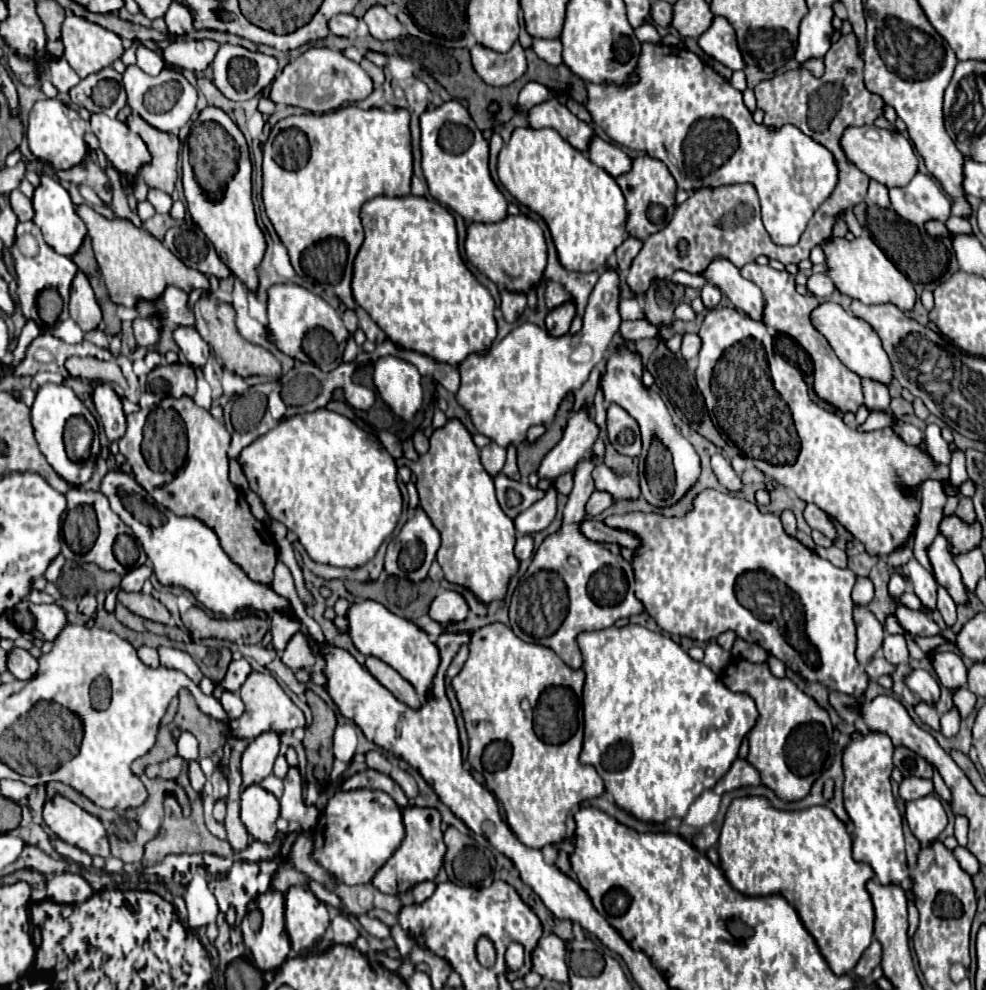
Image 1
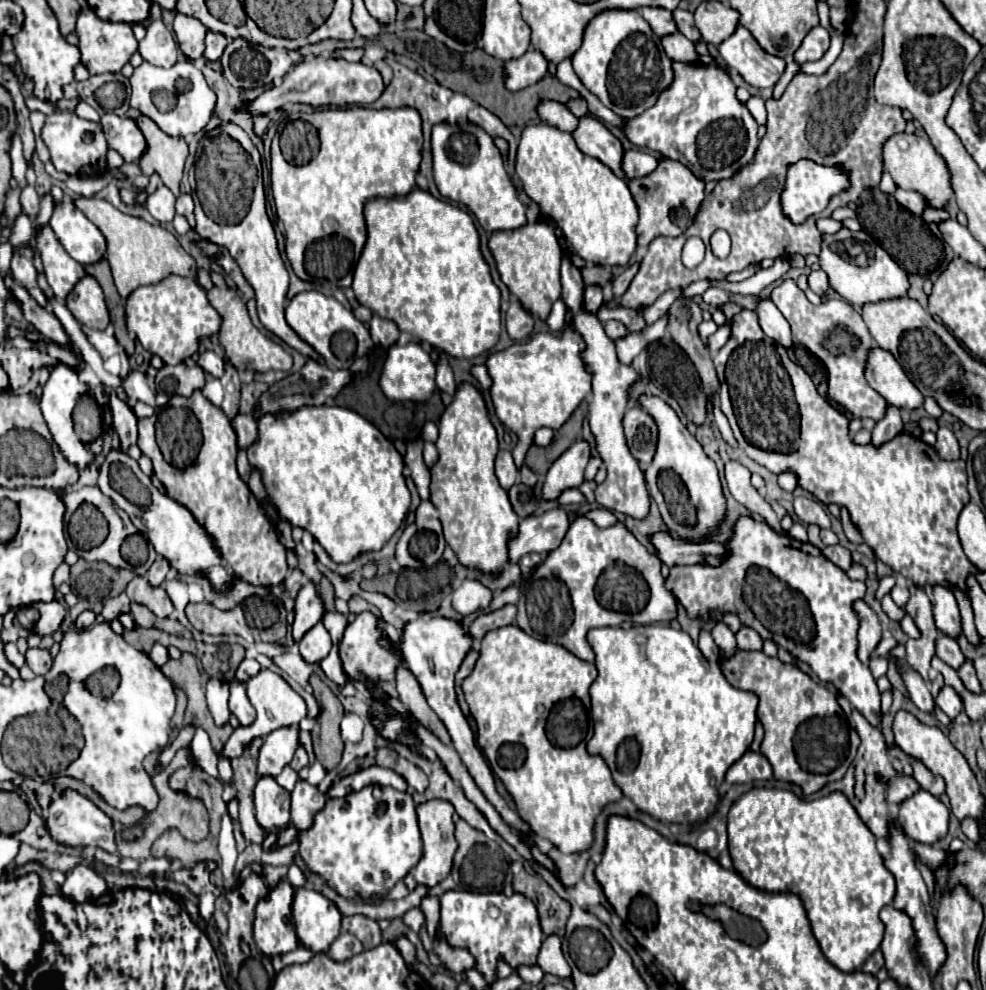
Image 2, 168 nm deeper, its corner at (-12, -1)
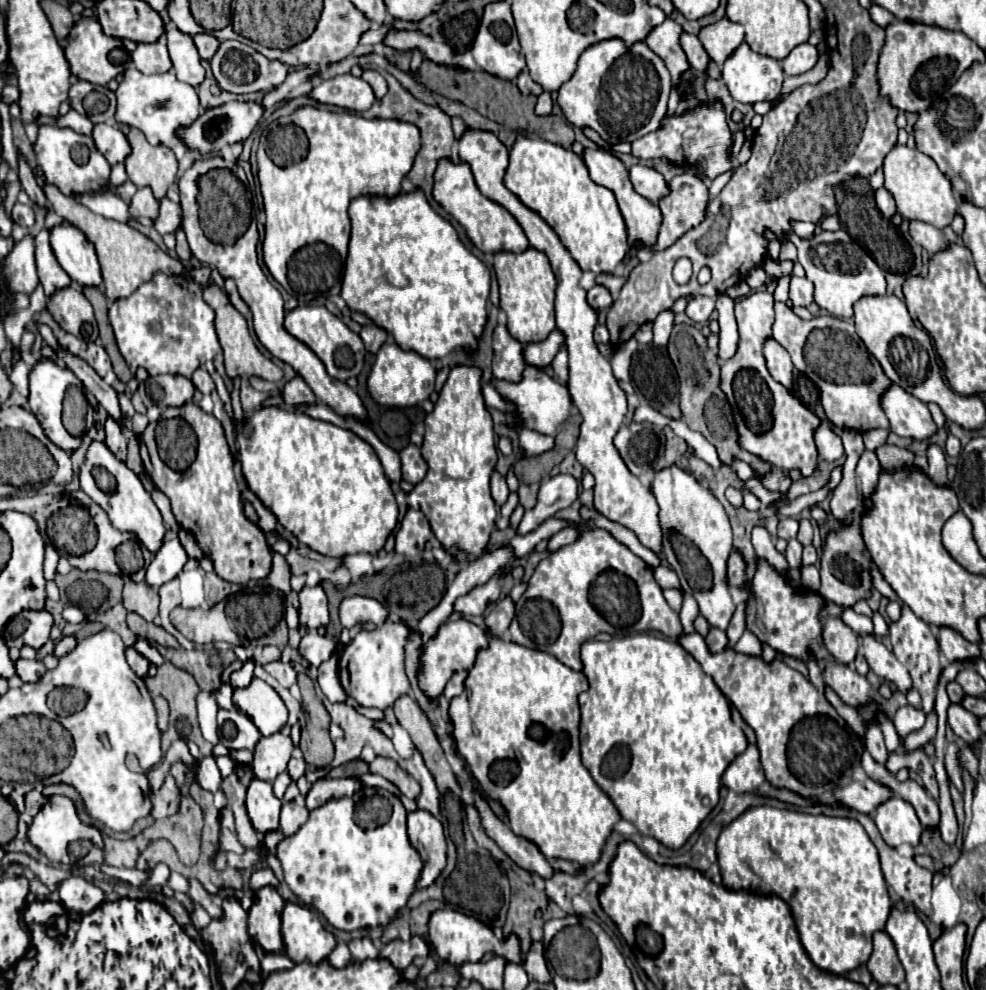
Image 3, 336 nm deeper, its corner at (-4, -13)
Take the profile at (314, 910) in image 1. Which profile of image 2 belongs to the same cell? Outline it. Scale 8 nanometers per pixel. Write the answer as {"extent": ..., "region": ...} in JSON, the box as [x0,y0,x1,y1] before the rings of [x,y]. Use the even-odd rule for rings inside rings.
{"extent":[292,888,340,952],"region":[[[298,888],[292,902],[292,922],[298,940],[312,952],[326,952],[340,934],[340,912],[320,892]]]}

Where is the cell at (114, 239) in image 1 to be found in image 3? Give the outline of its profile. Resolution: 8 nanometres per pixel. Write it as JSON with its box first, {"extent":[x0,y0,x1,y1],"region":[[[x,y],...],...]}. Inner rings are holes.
{"extent":[44,184,184,302],"region":[[[46,184],[44,192],[46,192],[46,198],[50,200],[54,212],[58,216],[62,216],[66,222],[70,222],[72,226],[76,226],[78,230],[82,230],[86,234],[86,238],[96,246],[96,254],[98,254],[98,260],[100,260],[100,266],[102,266],[106,298],[110,302],[120,300],[120,298],[128,298],[140,284],[152,280],[152,276],[156,272],[164,272],[168,276],[180,276],[182,274],[184,266],[182,266],[180,260],[170,258],[148,236],[140,234],[138,230],[130,228],[128,224],[116,222],[116,220],[108,220],[108,218],[102,218],[102,216],[90,212],[86,206],[78,204],[72,196],[64,196],[52,184]]]}

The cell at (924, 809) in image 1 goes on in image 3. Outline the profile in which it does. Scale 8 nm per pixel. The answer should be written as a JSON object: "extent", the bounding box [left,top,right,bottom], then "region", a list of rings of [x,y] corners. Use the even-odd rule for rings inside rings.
{"extent":[874,796,924,848],"region":[[[892,796],[892,800],[880,804],[880,808],[874,814],[874,822],[884,842],[892,848],[898,848],[900,844],[910,846],[920,844],[924,828],[916,816],[916,810],[912,808],[912,804],[908,804],[898,796]]]}

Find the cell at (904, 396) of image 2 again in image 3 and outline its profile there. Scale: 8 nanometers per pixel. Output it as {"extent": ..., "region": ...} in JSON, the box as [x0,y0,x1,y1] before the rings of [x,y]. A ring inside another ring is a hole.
{"extent":[880,384,936,440],"region":[[[890,384],[884,390],[880,406],[890,420],[890,430],[898,436],[926,440],[936,432],[928,406],[896,384]]]}

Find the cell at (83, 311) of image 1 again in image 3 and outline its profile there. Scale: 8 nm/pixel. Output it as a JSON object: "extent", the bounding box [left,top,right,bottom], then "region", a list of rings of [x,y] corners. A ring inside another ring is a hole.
{"extent":[48,282,98,342],"region":[[[72,282],[68,288],[48,298],[48,310],[62,330],[74,334],[80,340],[96,342],[98,328],[92,312],[92,304],[82,294],[82,288]]]}

